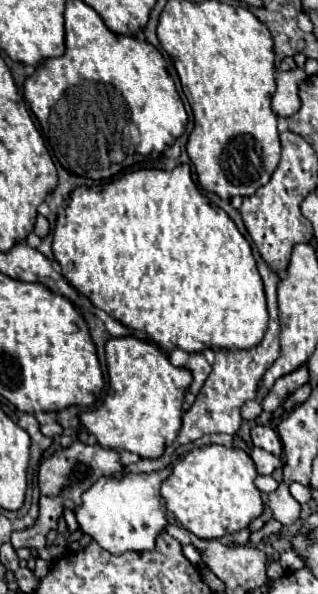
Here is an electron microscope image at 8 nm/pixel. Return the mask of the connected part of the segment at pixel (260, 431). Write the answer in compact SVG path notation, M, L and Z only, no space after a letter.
M258 424L258 426L252 428L250 434L252 434L254 446L258 446L258 448L274 454L274 456L280 456L282 454L282 442L280 442L280 436L276 434L274 428Z

